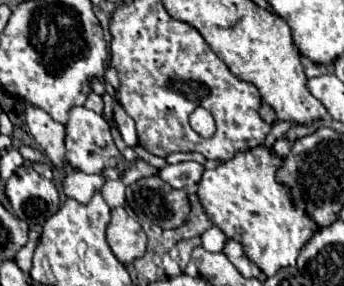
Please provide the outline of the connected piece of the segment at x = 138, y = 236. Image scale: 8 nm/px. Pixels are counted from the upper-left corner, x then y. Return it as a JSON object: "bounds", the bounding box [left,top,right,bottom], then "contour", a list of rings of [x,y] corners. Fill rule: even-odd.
{"bounds":[106,206,146,264],"contour":[[[124,206],[112,210],[106,238],[114,256],[122,264],[130,264],[132,260],[140,258],[146,250],[146,234],[142,226],[124,210]]]}

